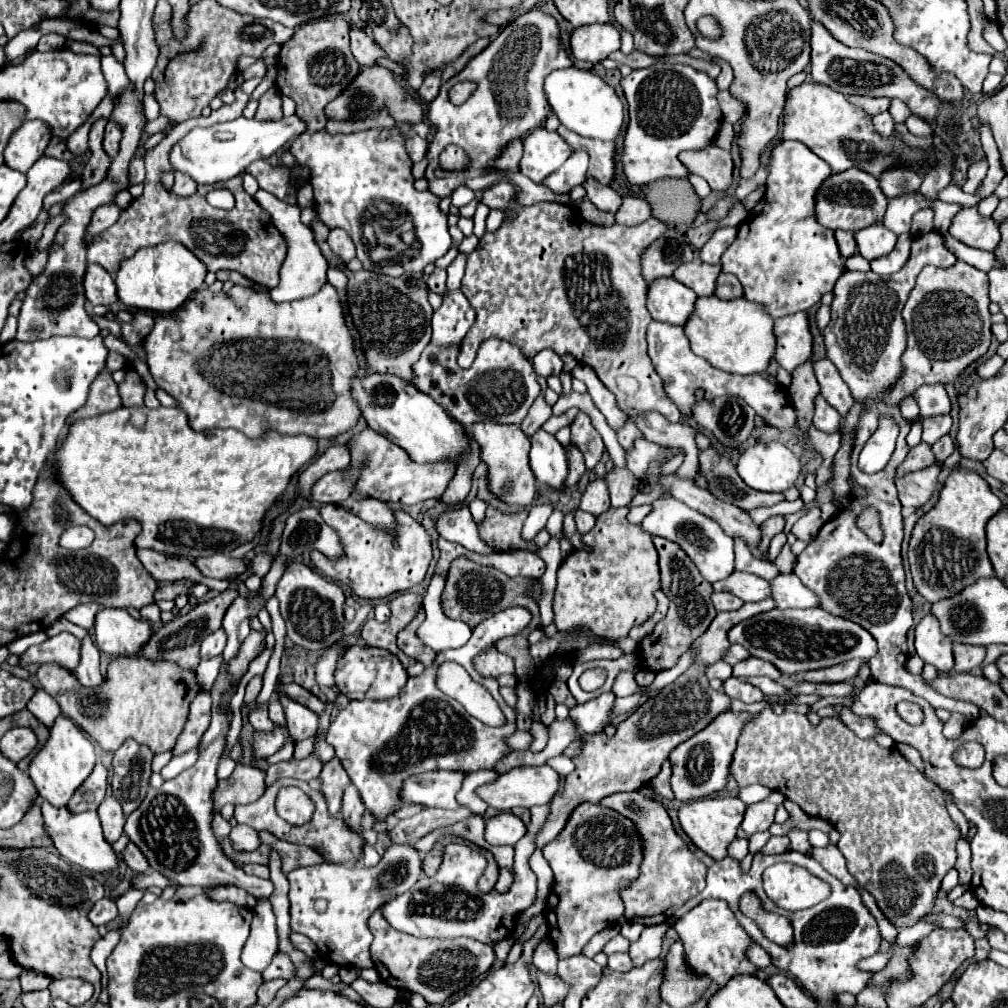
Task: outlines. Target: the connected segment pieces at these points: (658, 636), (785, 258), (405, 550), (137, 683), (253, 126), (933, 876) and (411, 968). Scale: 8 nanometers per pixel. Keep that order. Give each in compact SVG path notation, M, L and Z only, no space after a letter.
M653 537L653 543L655 543L655 549L659 551L661 589L669 597L671 605L669 605L667 617L659 621L655 631L641 641L637 659L643 669L665 671L665 669L671 669L677 663L677 659L685 653L685 649L709 627L717 611L711 603L711 593L713 593L711 583L701 577L701 573L695 569L687 553L679 545L673 545L673 541L665 541L663 537Z
M781 141L771 149L767 171L767 191L763 199L749 211L749 217L739 225L733 245L721 257L721 267L725 273L733 273L741 281L745 299L763 303L771 317L779 319L797 311L807 311L819 303L845 271L845 259L837 249L833 229L825 229L815 217L815 195L823 181L831 175L829 165L825 165L825 161L821 161L811 149L805 149L805 145L799 141Z
M321 505L321 517L325 523L337 531L341 537L343 557L339 561L331 561L319 551L311 551L311 563L333 581L345 583L353 589L355 595L367 599L367 601L379 601L383 597L389 597L393 593L409 591L411 587L419 585L427 573L429 561L431 561L431 537L421 527L419 521L415 521L405 511L397 509L395 517L399 523L399 535L397 545L393 539L381 531L375 531L371 525L361 521L359 517L347 513L339 505Z
M117 657L107 669L107 679L101 687L81 687L73 673L55 663L45 663L35 677L45 691L59 703L61 713L81 725L103 749L115 751L127 737L149 745L153 753L173 749L189 715L193 697L201 691L193 671L185 671L169 661L149 661L137 657Z
M239 117L229 123L219 123L207 129L189 131L171 151L171 165L175 171L191 175L197 183L219 183L241 175L253 161L269 159L283 149L293 137L305 131L305 123L297 117L283 117L279 121L257 121Z
M767 705L741 729L731 763L731 775L737 779L739 787L761 783L781 791L807 815L821 817L839 829L841 839L837 847L847 859L849 873L875 897L883 915L897 929L913 927L921 921L921 917L931 913L939 885L956 863L956 844L961 833L947 813L943 789L937 789L933 781L919 773L895 747L883 749L875 741L859 739L835 717L827 717L819 727L811 727L805 715L797 711L775 715L771 705Z
M375 911L369 917L367 925L375 937L371 945L371 957L381 981L395 989L419 993L431 1005L439 1005L445 999L449 999L453 993L465 989L471 983L471 979L489 971L489 967L495 961L495 951L491 945L473 941L471 937L431 939L431 941L409 937L407 933L393 929L385 921L381 911Z

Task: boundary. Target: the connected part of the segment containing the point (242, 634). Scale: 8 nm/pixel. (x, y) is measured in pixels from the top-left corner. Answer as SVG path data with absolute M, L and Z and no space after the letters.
M259 589L259 591L255 591L253 599L237 597L231 603L231 607L227 609L225 619L223 619L223 631L227 633L227 645L221 653L223 665L221 665L219 677L211 689L211 697L213 697L211 725L205 731L201 745L197 747L199 759L193 767L179 773L175 779L165 781L161 789L151 787L145 801L139 805L139 809L135 809L127 817L127 823L125 823L125 833L145 853L145 857L149 859L149 865L179 885L199 885L199 887L235 885L235 887L245 889L253 897L269 897L273 893L271 879L259 879L259 877L247 875L241 867L233 865L221 853L219 843L217 843L213 829L211 829L211 819L213 819L211 793L213 793L213 787L217 785L217 763L219 763L219 757L225 749L227 733L229 733L231 719L233 719L233 711L231 711L229 703L225 707L225 713L219 713L219 711L221 711L225 695L241 683L241 679L235 681L229 675L229 661L237 655L245 637L249 637L251 617L255 617L263 607L265 607L265 603L261 601L261 589Z

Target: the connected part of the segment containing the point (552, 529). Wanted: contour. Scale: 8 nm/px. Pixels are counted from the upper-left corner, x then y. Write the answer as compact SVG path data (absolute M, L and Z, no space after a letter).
M553 511L551 515L551 523L547 523L547 529L551 535L563 535L563 513L561 511Z

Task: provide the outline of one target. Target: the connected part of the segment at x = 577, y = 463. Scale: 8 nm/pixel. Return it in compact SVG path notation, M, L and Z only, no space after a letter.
M571 447L571 451L569 451L569 479L567 479L567 485L579 483L581 475L585 473L585 469L587 467L585 467L585 459L581 457L581 451Z

